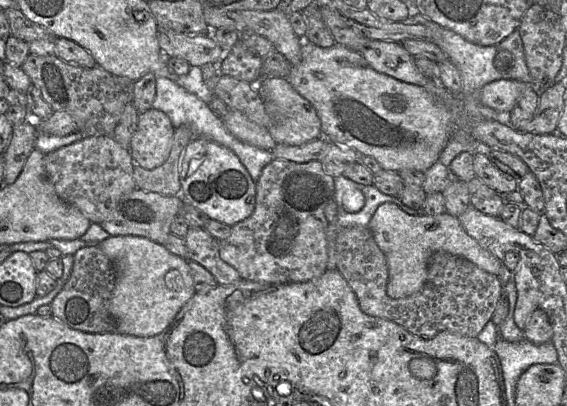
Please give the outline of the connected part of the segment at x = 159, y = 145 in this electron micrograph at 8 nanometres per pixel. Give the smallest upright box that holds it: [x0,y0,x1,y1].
[129,108,175,170]

